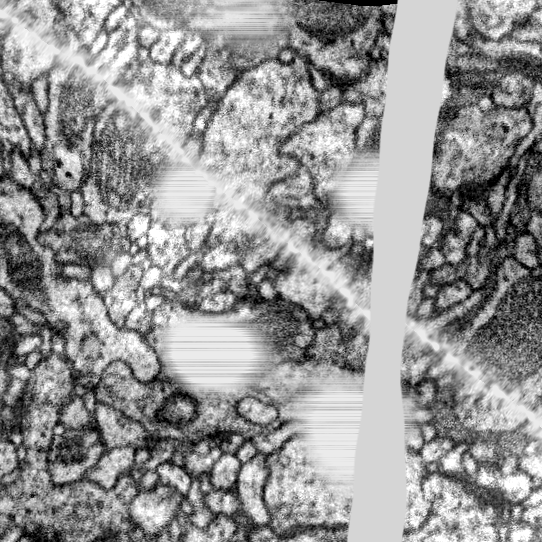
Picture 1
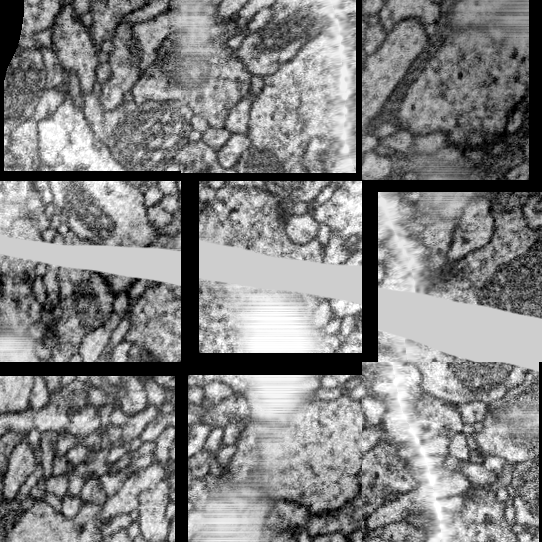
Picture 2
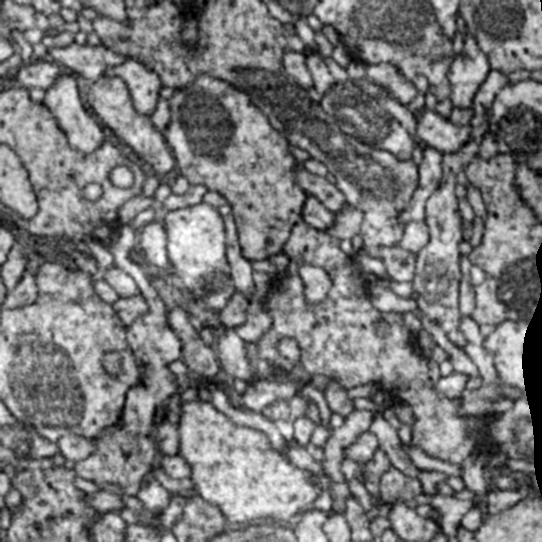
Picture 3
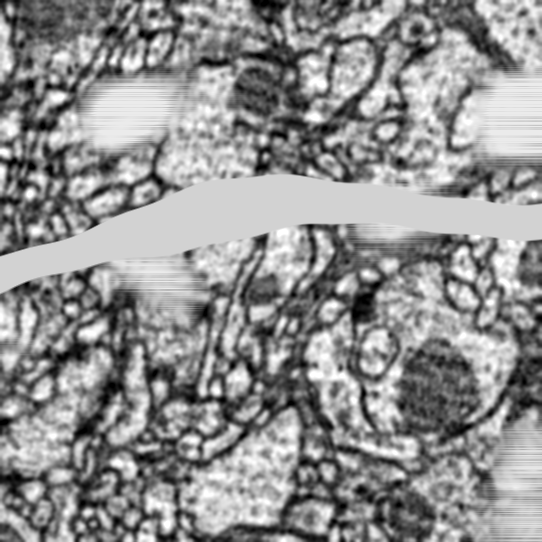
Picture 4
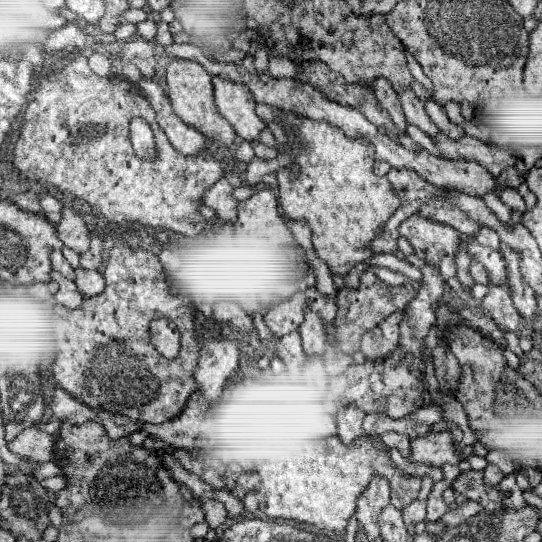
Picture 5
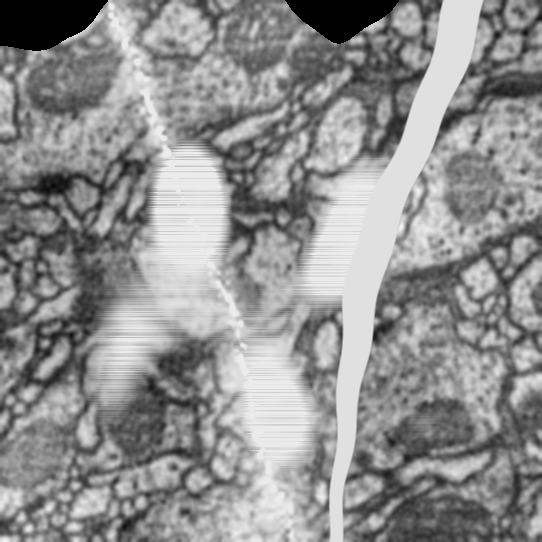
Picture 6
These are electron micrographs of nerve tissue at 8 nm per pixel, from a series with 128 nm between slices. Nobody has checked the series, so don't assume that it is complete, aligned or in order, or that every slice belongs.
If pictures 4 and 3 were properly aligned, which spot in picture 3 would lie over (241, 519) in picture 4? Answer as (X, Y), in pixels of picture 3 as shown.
(260, 519)

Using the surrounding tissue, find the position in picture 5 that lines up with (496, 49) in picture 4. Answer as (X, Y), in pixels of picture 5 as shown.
(42, 82)

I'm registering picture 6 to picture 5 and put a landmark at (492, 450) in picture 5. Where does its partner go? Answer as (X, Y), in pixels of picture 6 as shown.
(51, 503)

